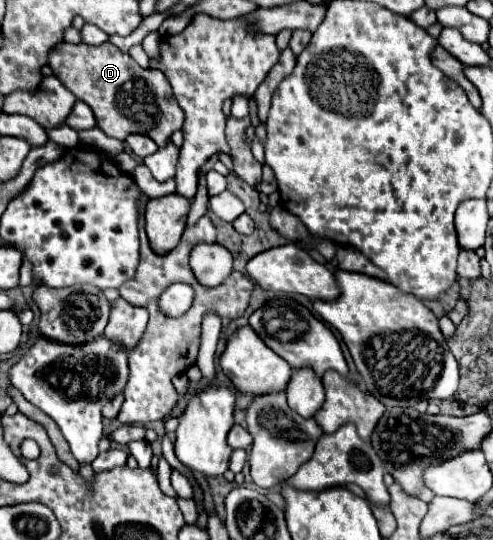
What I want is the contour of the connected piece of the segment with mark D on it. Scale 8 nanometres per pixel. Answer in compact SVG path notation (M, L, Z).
M61 41L49 51L47 65L77 99L91 107L97 127L109 137L123 141L131 133L143 133L157 139L157 145L161 147L167 143L171 133L183 125L183 111L177 107L177 99L165 75L161 75L159 69L139 67L131 55L121 53L109 41L97 47Z

